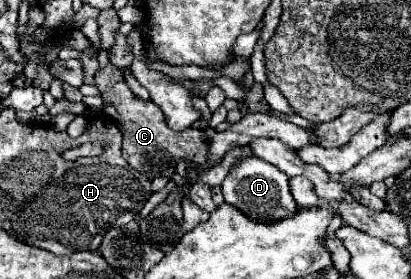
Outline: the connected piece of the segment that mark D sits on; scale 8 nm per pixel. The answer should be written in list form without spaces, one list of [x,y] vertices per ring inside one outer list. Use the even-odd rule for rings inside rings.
[[[248,156],[234,164],[222,182],[224,200],[254,220],[278,220],[296,212],[296,202],[288,190],[288,176],[258,156]]]

